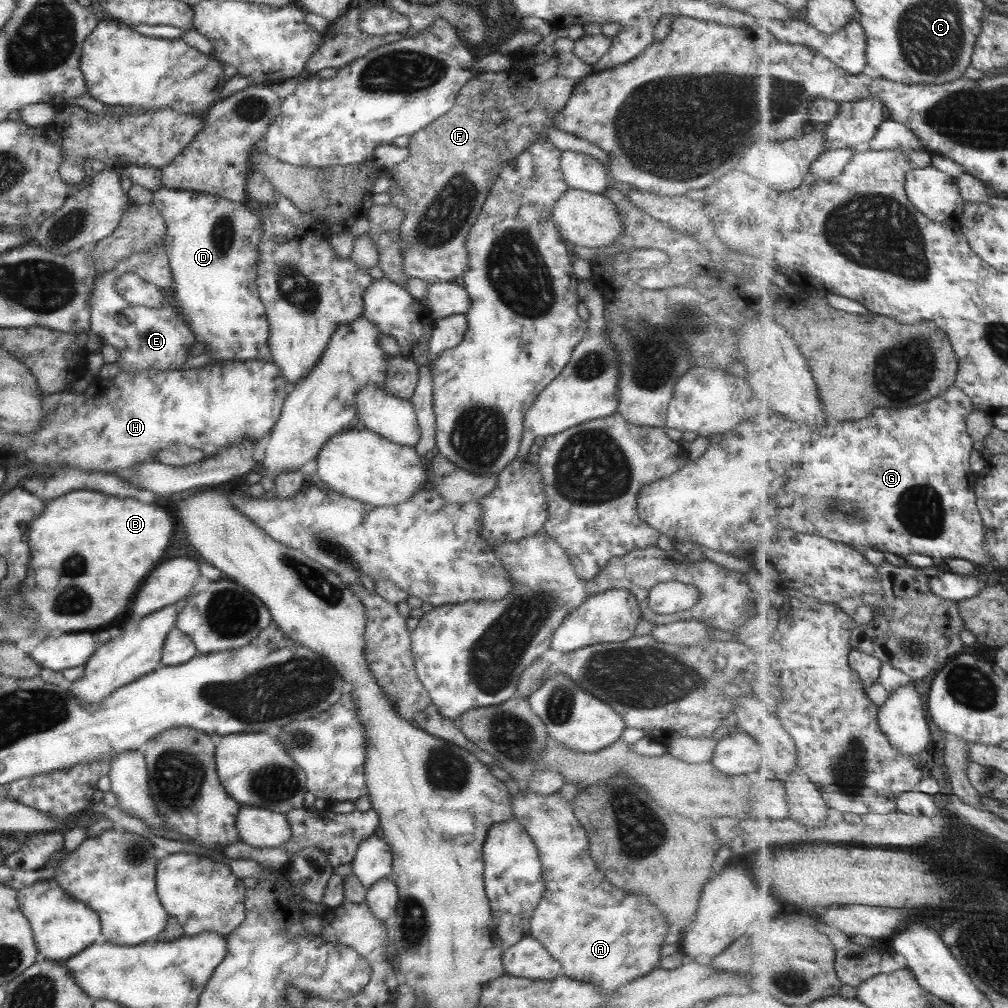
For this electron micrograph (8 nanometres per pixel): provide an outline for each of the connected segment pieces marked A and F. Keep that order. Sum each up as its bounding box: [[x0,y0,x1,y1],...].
[[509,788,669,994],[386,70,580,284]]

